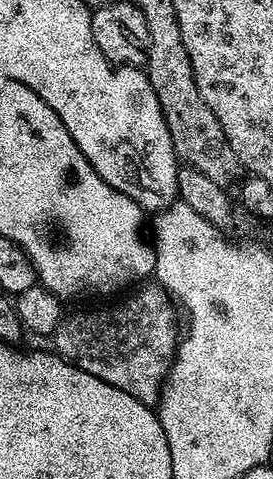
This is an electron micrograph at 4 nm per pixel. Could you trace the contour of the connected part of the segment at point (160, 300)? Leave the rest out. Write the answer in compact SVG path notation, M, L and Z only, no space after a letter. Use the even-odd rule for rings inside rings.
M147 282L135 290L132 296L125 297L120 304L111 304L108 308L91 308L88 312L75 312L72 316L71 313L64 315L55 331L53 348L64 360L93 374L93 378L101 378L101 382L109 382L109 386L117 386L117 390L133 394L137 402L154 405L167 380L167 371L175 360L175 350L181 339L181 320L175 317L176 305L158 283Z

